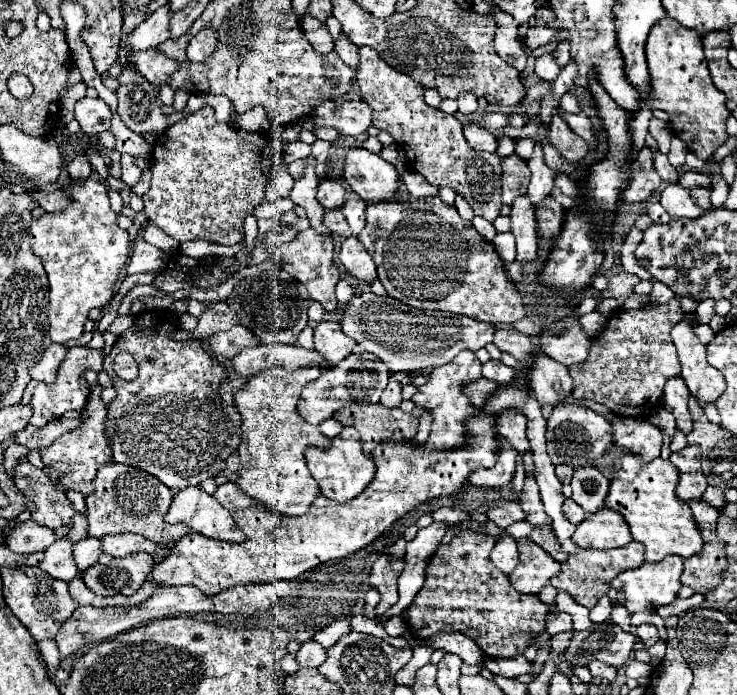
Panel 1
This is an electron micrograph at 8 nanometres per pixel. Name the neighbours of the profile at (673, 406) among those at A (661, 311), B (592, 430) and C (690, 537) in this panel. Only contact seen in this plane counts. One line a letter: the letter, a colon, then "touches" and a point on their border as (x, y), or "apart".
A: touches (664, 386)
B: apart
C: apart

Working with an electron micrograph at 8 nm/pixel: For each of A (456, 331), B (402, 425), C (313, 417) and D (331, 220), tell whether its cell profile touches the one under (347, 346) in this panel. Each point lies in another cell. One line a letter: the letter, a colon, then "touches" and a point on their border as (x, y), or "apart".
A: touches (345, 333)
B: apart
C: touches (342, 360)
D: apart

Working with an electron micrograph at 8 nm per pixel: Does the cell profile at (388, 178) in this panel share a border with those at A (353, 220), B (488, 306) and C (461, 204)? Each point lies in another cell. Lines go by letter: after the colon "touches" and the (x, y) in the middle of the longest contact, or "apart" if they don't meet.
A: touches (361, 198)
B: touches (384, 200)
C: apart

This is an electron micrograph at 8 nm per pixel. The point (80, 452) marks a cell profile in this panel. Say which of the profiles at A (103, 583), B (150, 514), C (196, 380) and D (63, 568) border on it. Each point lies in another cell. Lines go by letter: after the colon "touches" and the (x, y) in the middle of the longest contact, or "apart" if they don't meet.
A: apart
B: touches (95, 475)
C: touches (105, 435)
D: apart

